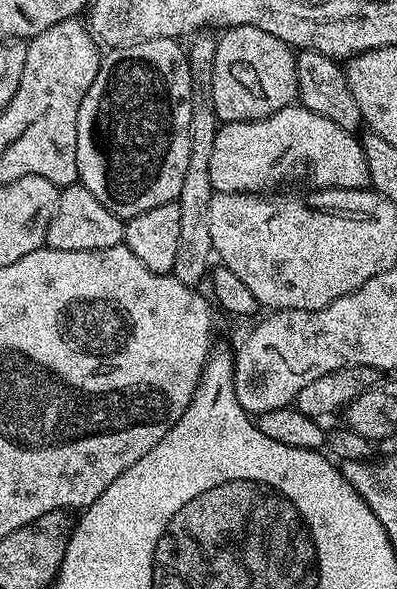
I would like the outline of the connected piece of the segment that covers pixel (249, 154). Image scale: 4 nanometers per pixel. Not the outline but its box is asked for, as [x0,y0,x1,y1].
[210,104,369,194]

